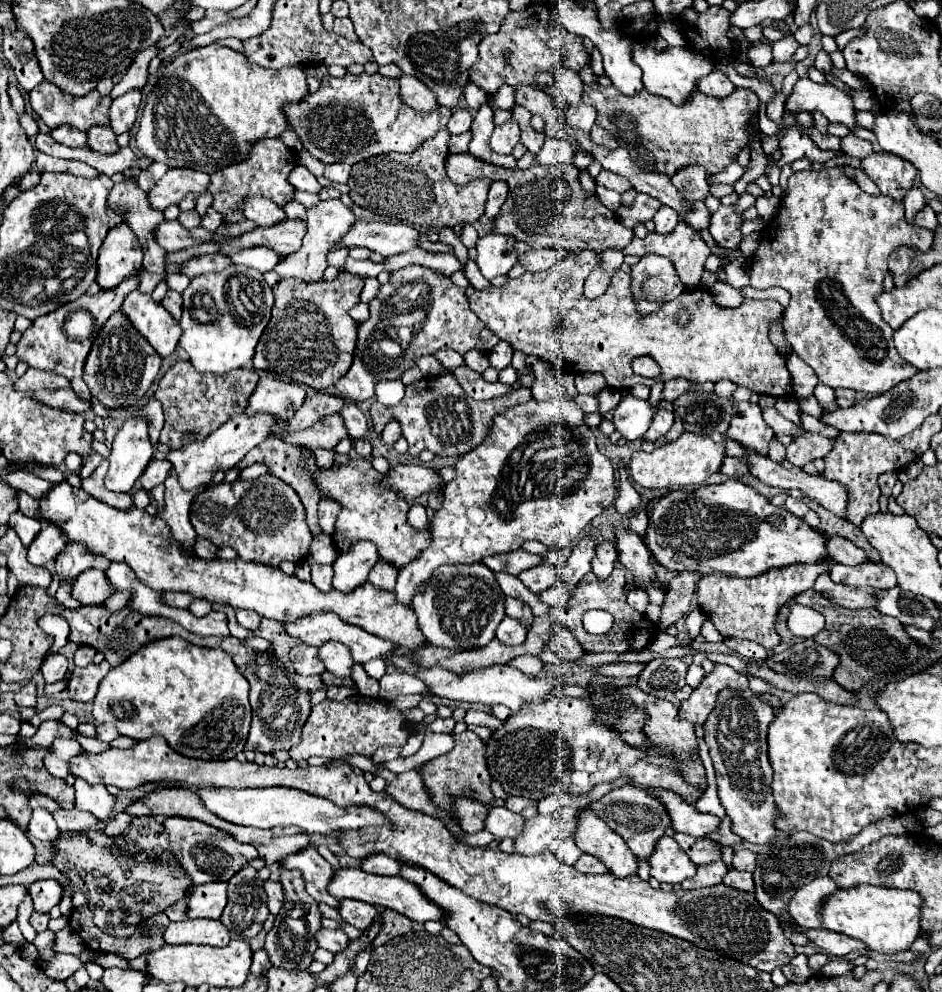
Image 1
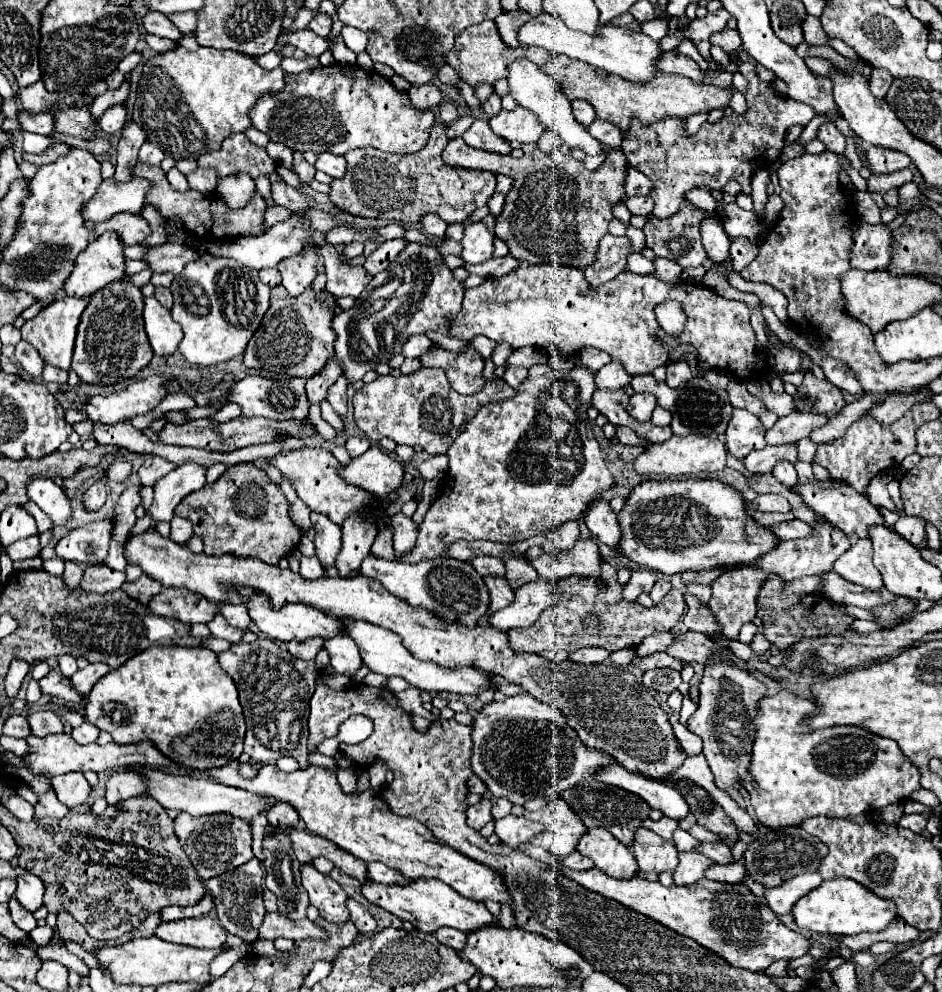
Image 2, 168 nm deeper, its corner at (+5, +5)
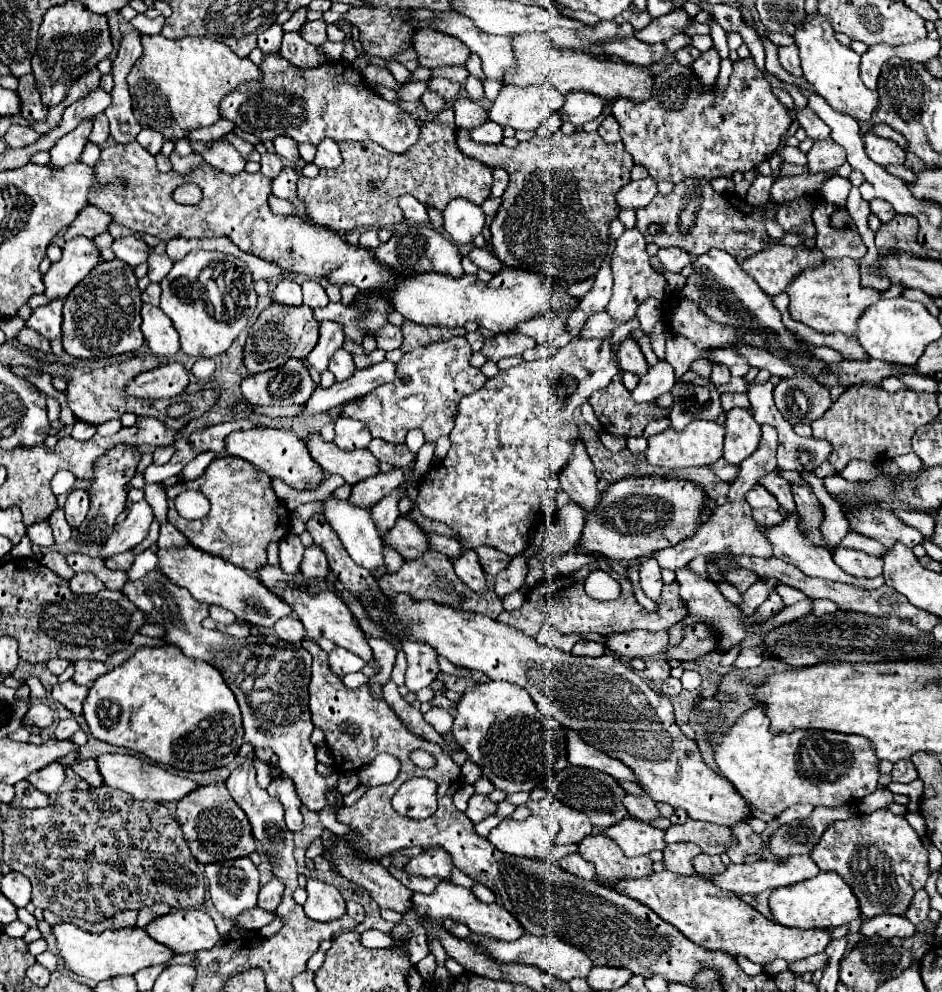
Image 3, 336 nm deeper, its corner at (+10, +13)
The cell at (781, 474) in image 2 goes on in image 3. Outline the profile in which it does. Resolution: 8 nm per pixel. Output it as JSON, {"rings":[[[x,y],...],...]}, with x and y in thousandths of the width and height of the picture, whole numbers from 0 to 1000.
{"rings":[[[821,474],[821,476],[816,476],[812,482],[808,482],[808,488],[810,488],[821,500],[825,500],[827,508],[829,508],[835,516],[842,516],[842,514],[844,514],[844,504],[842,504],[840,488],[827,478],[827,474]]]}

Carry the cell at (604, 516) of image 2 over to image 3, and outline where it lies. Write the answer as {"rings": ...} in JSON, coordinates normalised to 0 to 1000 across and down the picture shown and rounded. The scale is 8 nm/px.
{"rings":[[[613,448],[613,456],[608,456],[608,464],[604,466],[604,472],[596,476],[596,494],[600,494],[606,506],[617,510],[621,516],[634,514],[638,506],[638,496],[634,492],[630,466],[621,450],[617,448]]]}

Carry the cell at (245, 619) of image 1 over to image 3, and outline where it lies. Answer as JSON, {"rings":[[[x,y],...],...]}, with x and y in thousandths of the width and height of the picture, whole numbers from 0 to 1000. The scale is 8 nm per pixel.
{"rings":[[[224,611],[224,623],[232,629],[247,629],[249,627],[249,621],[247,617],[235,613],[235,611]]]}

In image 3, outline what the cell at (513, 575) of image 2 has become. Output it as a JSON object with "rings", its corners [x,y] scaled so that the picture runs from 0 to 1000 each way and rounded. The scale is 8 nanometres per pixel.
{"rings":[[[508,550],[506,554],[506,560],[508,560],[508,567],[515,575],[517,581],[525,583],[532,575],[536,575],[542,567],[542,560],[538,560],[536,556],[530,556],[528,552],[519,552],[519,550]]]}

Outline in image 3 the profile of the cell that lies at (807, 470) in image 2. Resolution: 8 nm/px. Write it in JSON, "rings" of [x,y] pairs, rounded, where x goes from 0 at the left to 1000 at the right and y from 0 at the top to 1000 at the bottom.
{"rings":[[[838,518],[831,528],[810,534],[812,540],[814,540],[814,544],[821,548],[821,558],[823,558],[825,563],[833,565],[835,569],[846,571],[852,579],[863,581],[863,583],[876,583],[876,585],[884,585],[884,587],[895,587],[895,589],[903,589],[903,591],[910,591],[910,593],[933,593],[933,591],[937,591],[937,581],[931,581],[931,583],[910,583],[910,581],[901,581],[899,577],[895,577],[895,575],[884,567],[882,556],[876,554],[876,552],[867,552],[865,548],[859,548],[859,544],[850,542],[850,538],[846,536],[844,528],[846,528],[846,520]]]}

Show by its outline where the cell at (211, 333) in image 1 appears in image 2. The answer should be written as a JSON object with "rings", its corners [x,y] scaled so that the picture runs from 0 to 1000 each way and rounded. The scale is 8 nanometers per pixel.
{"rings":[[[223,256],[197,266],[185,280],[180,292],[185,298],[183,321],[195,335],[191,355],[208,369],[227,369],[257,357],[287,304],[287,288],[276,284],[272,272],[244,260],[227,260]]]}

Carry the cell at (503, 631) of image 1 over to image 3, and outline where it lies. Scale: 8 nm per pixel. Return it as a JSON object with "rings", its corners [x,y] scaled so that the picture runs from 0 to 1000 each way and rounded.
{"rings":[[[547,595],[547,597],[538,599],[538,601],[534,601],[532,607],[534,607],[534,613],[536,613],[538,617],[545,617],[545,615],[549,615],[549,613],[555,611],[555,607],[557,607],[557,599],[555,599],[553,595]]]}

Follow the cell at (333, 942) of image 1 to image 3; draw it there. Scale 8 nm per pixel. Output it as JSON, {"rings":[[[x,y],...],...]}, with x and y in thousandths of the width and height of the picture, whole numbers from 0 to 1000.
{"rings":[[[269,915],[269,917],[264,917],[264,919],[260,919],[256,923],[256,933],[260,938],[277,938],[279,933],[283,933],[290,927],[292,927],[290,919],[283,919],[283,917],[277,917],[277,915]]]}

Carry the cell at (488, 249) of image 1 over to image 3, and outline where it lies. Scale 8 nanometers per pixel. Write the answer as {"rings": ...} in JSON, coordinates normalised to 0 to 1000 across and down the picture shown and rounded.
{"rings":[[[494,200],[479,202],[470,214],[470,220],[472,220],[472,232],[479,238],[479,244],[485,248],[500,246],[502,240],[511,236],[515,226],[513,212]]]}

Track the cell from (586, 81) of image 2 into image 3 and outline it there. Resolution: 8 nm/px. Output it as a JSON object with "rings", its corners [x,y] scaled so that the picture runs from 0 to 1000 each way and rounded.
{"rings":[[[557,34],[557,36],[545,38],[545,50],[547,50],[551,69],[547,75],[538,77],[538,85],[547,85],[547,87],[587,85],[596,95],[619,91],[640,99],[642,103],[653,103],[657,99],[685,103],[691,99],[695,75],[687,67],[666,65],[666,63],[646,63],[646,60],[636,60],[627,54],[604,52],[598,48],[591,48],[581,36],[574,36],[574,34]]]}

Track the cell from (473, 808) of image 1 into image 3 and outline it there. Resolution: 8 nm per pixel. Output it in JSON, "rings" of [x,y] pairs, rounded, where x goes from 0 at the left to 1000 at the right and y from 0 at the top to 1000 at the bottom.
{"rings":[[[502,800],[500,806],[498,806],[498,813],[496,813],[494,821],[496,821],[496,825],[498,825],[502,831],[506,831],[506,829],[511,829],[513,825],[521,823],[525,817],[528,817],[528,810],[523,810],[517,802]]]}

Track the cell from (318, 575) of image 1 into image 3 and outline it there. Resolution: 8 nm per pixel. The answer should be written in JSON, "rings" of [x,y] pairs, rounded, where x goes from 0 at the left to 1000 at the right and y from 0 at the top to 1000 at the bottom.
{"rings":[[[313,538],[303,540],[303,544],[298,544],[296,548],[296,565],[298,565],[298,575],[303,579],[311,579],[315,581],[320,577],[320,565],[322,565],[322,556],[324,550],[320,548],[320,542]]]}

